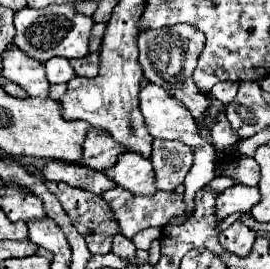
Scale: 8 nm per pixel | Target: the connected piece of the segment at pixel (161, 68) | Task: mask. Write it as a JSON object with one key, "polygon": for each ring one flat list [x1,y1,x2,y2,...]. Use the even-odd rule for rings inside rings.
{"polygon":[[175,24,171,28,161,28,161,30,147,30,139,34,139,64,143,70,143,76,165,88,173,98,179,98,179,102,191,112,195,124,205,130,205,114,211,106,209,96,201,94,199,88,193,82,193,70,197,66,197,58,201,50,205,48,205,36,191,24]]}

